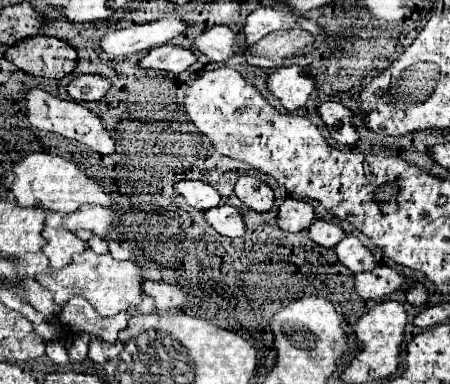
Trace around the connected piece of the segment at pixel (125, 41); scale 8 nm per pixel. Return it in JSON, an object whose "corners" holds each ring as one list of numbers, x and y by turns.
{"corners":[[165,17,155,23,145,25,131,25,119,31,113,31,105,35,99,41,99,47,103,53,109,55,109,59,121,59,139,51,149,51,153,47,165,45,177,35,183,35,187,29,187,23,179,21,177,17]]}

